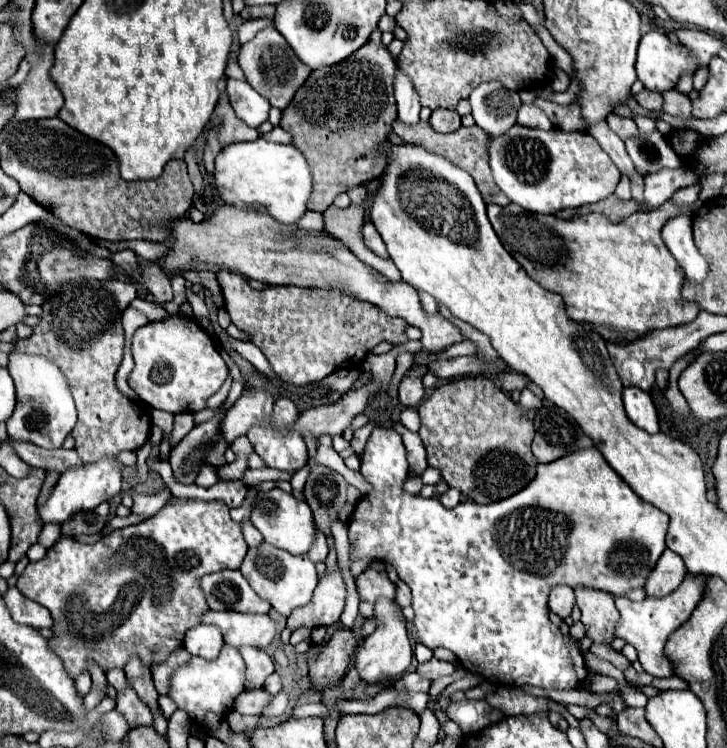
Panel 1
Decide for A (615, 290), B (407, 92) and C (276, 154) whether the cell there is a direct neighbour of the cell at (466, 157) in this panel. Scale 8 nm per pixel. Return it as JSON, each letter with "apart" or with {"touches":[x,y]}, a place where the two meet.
{"A":{"touches":[497,204]},"B":{"touches":[407,122]},"C":"apart"}

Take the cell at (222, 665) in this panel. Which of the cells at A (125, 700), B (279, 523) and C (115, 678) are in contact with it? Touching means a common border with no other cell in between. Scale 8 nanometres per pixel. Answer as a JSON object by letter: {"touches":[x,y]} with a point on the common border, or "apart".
{"A":"apart","B":"apart","C":"apart"}

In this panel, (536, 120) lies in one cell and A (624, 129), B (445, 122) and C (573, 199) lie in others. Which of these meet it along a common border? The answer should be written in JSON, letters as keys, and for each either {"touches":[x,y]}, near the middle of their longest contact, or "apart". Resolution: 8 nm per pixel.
{"A":"apart","B":"apart","C":{"touches":[534,127]}}

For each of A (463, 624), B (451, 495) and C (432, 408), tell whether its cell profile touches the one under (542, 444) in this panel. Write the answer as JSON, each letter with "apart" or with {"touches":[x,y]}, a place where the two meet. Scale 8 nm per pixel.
{"A":{"touches":[565,455]},"B":"apart","C":{"touches":[533,437]}}

